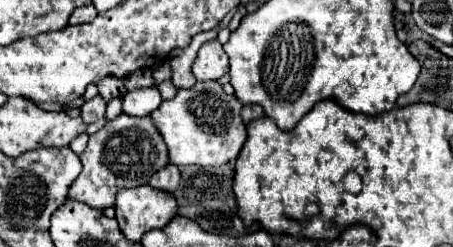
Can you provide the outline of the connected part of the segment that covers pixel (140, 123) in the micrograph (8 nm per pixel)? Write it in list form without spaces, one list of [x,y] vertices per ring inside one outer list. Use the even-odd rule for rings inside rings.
[[[124,113],[108,121],[98,133],[90,135],[88,147],[80,155],[80,161],[82,173],[70,185],[68,197],[100,211],[114,205],[114,195],[120,189],[146,185],[158,169],[170,163],[166,143],[154,127],[152,117],[130,117]]]

